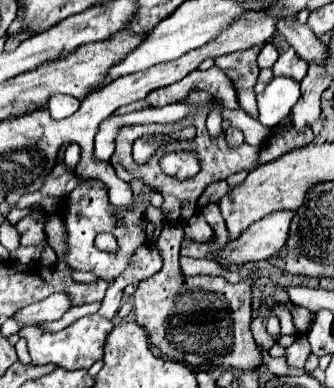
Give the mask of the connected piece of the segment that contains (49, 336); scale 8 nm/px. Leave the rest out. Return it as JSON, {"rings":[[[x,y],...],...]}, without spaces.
{"rings":[[[90,314],[60,332],[40,332],[38,326],[28,326],[20,330],[20,336],[28,340],[28,350],[32,364],[56,364],[66,370],[82,370],[90,368],[96,360],[102,358],[102,346],[106,336],[110,334],[112,324],[104,320],[100,314]]]}

